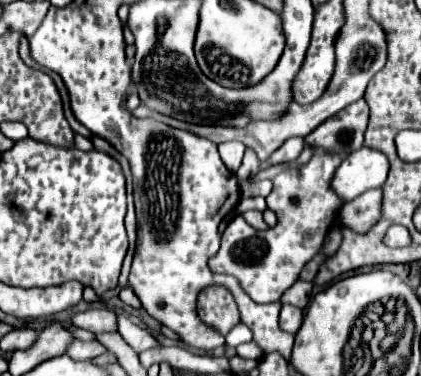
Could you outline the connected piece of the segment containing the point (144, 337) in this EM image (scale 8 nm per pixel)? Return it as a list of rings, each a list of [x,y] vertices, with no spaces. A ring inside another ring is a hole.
[[[117,313],[117,331],[121,333],[121,337],[123,337],[137,353],[159,345],[147,329],[141,329],[139,325],[135,325],[125,313]]]

